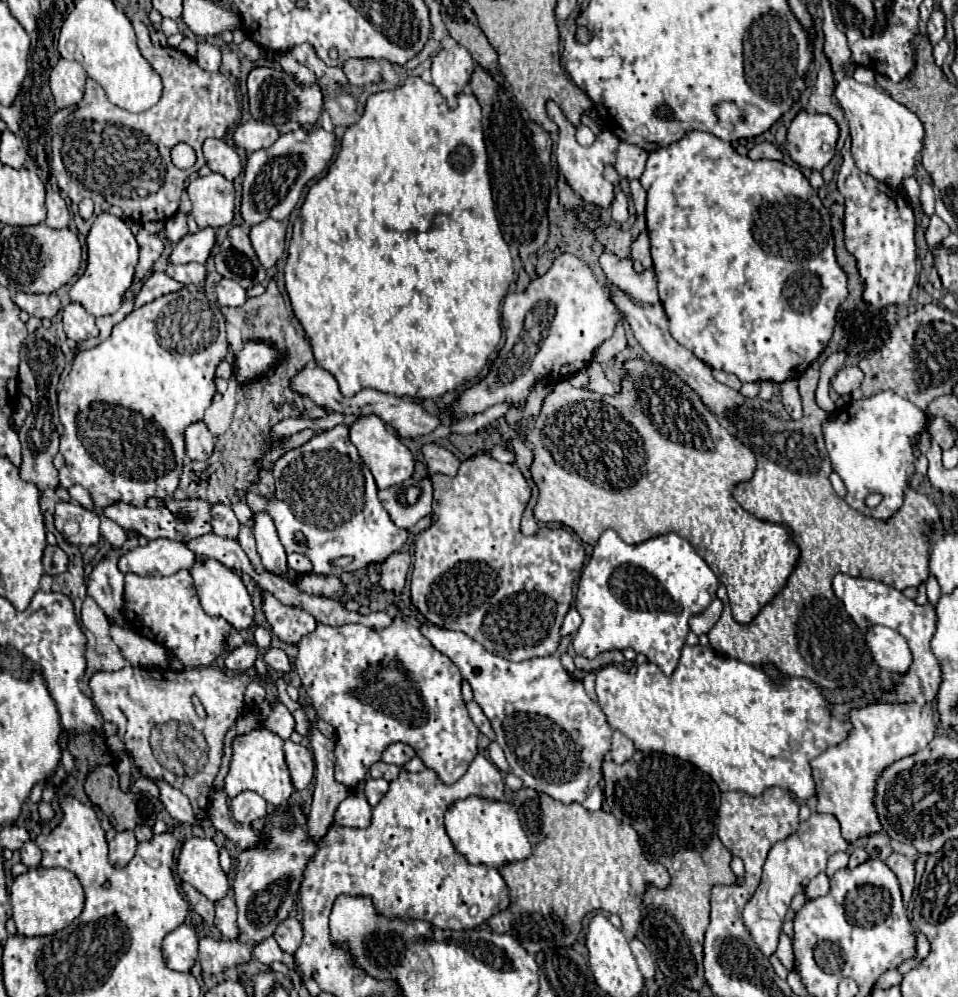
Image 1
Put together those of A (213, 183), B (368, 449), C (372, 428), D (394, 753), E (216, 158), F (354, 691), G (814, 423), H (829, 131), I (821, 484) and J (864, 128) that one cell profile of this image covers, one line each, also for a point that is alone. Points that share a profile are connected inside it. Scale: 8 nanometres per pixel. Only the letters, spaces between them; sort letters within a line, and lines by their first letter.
A
B C
D
E
F
G I
H
J

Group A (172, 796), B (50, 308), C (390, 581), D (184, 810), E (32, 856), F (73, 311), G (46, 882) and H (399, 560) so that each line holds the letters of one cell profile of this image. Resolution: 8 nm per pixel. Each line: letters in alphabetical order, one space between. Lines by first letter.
A D
B
C H
E
F
G

